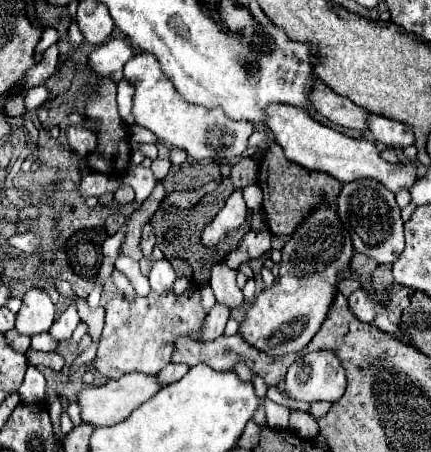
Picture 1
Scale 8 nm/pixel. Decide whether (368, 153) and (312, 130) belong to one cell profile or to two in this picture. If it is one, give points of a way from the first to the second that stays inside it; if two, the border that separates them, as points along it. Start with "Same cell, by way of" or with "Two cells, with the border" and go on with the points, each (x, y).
Same cell, by way of (337, 149)

